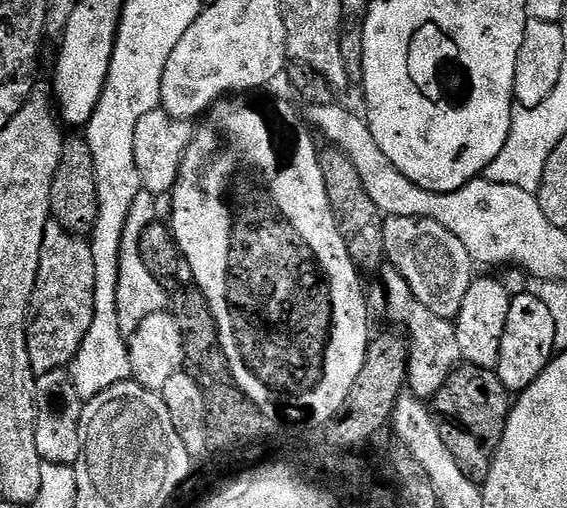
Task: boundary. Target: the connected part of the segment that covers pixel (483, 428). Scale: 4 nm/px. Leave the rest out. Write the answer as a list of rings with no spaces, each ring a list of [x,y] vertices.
[[[477,364],[472,367],[473,373],[457,370],[444,379],[441,391],[437,395],[439,410],[443,414],[455,414],[476,443],[465,456],[458,457],[459,464],[468,479],[482,485],[487,480],[488,470],[495,449],[503,436],[504,424],[510,414],[512,401],[508,390],[504,387],[496,371],[481,368]]]

